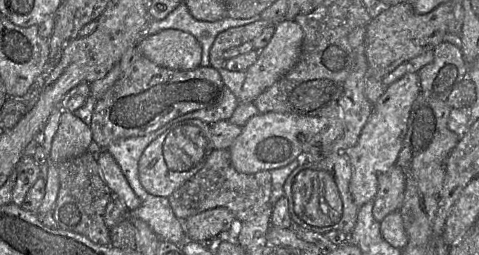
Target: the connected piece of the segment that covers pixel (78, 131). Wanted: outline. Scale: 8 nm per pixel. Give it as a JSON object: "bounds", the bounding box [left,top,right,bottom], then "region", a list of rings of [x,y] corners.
{"bounds":[49,110,93,164],"region":[[[62,110],[59,127],[51,144],[49,160],[58,164],[80,156],[91,151],[93,143],[90,126],[75,114]]]}

